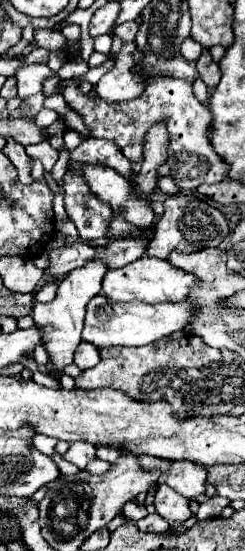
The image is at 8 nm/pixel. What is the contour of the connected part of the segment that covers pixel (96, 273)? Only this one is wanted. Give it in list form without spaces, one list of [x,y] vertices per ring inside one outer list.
[[[99,258],[89,260],[89,264],[83,264],[83,268],[77,268],[75,272],[69,272],[65,280],[57,288],[57,296],[49,304],[35,304],[33,308],[33,320],[35,328],[43,332],[43,346],[49,354],[49,362],[55,364],[53,378],[61,378],[61,372],[67,364],[73,362],[75,348],[81,342],[81,330],[83,330],[83,318],[85,318],[85,306],[87,302],[101,292],[101,278],[107,272],[107,264],[103,264]]]

